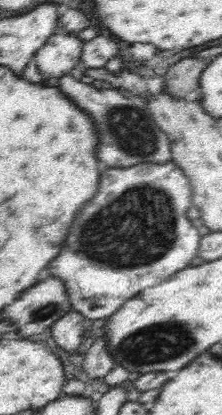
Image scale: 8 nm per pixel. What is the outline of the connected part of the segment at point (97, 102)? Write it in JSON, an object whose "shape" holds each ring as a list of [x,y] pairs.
{"shape":[[[69,72],[61,74],[59,77],[59,86],[63,88],[65,94],[69,94],[81,108],[85,108],[87,112],[91,112],[97,120],[97,126],[101,130],[101,150],[99,150],[99,158],[103,162],[107,162],[109,167],[115,166],[117,168],[129,168],[139,163],[165,163],[172,160],[172,140],[169,135],[156,123],[150,111],[146,108],[146,102],[142,97],[134,96],[133,98],[126,98],[119,88],[99,89],[89,84],[83,84],[76,80]]]}

